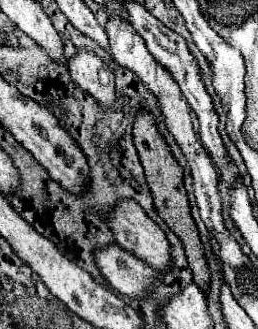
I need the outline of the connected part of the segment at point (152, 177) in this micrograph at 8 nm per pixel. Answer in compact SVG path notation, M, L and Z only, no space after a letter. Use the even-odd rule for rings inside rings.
M141 111L137 115L135 127L133 127L133 141L135 141L135 147L137 147L139 159L143 163L143 169L145 169L145 177L147 177L147 185L149 185L153 201L155 201L155 209L157 209L159 217L169 225L169 229L173 229L179 235L179 239L183 241L185 255L187 255L189 267L193 271L193 281L201 287L201 291L207 291L209 273L207 273L199 233L197 233L195 221L191 219L191 207L189 207L189 201L187 201L187 191L183 189L183 171L181 171L181 165L171 155L165 139L159 135L159 131L155 127L155 119L153 119L151 113Z

